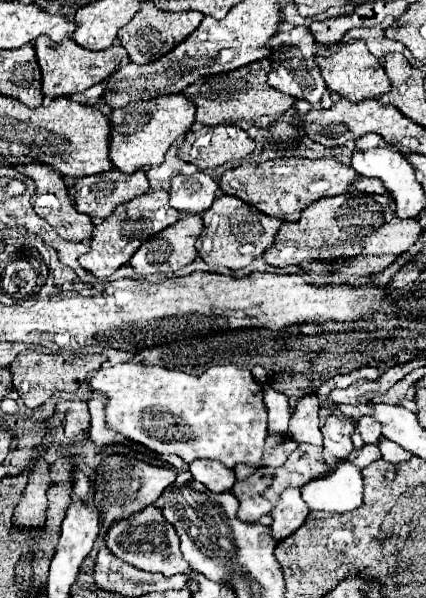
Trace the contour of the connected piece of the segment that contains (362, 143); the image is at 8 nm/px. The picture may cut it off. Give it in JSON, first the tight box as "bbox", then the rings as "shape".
{"bbox":[356,134,386,150],"shape":[[[366,134],[366,136],[356,140],[358,150],[370,150],[370,148],[378,148],[378,146],[386,146],[384,138],[378,136],[378,134]]]}

